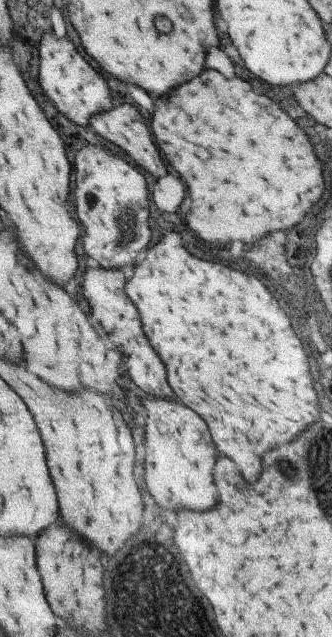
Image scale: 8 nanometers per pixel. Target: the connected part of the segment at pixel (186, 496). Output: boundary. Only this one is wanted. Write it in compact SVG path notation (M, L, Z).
M161 397L155 399L142 399L144 411L141 417L146 420L144 444L147 491L157 499L157 489L161 487L163 497L167 497L177 507L187 507L193 511L207 511L215 507L217 489L213 483L213 467L217 451L205 421L189 407L165 401Z

